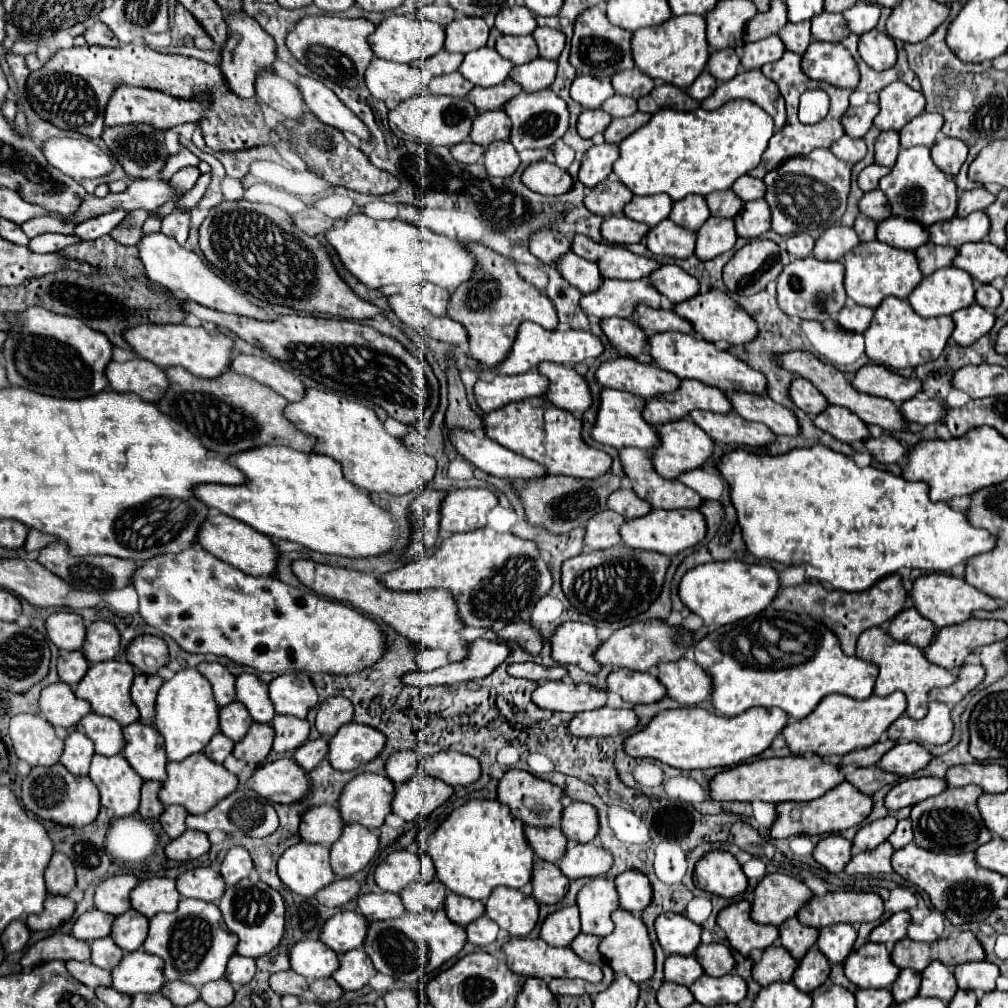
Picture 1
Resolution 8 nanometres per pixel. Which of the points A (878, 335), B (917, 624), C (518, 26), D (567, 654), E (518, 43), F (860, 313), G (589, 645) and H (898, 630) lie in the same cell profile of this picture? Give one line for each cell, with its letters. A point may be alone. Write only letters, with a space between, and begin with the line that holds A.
A
B H
C
D G
E
F

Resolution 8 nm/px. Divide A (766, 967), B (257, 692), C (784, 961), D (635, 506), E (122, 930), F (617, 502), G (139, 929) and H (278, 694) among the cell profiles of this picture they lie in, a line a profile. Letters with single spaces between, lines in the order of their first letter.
A C
B
D F
E G
H

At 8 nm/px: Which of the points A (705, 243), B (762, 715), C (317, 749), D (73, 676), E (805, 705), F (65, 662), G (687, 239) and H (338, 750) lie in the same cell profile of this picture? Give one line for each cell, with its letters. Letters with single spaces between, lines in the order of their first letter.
A
B
C
D F
E
G
H

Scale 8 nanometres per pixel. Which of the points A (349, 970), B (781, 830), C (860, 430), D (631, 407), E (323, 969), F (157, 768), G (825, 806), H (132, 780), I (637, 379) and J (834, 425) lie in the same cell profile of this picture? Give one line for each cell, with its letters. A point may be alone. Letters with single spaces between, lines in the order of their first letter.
A
B G
C J
D
E
F
H
I

